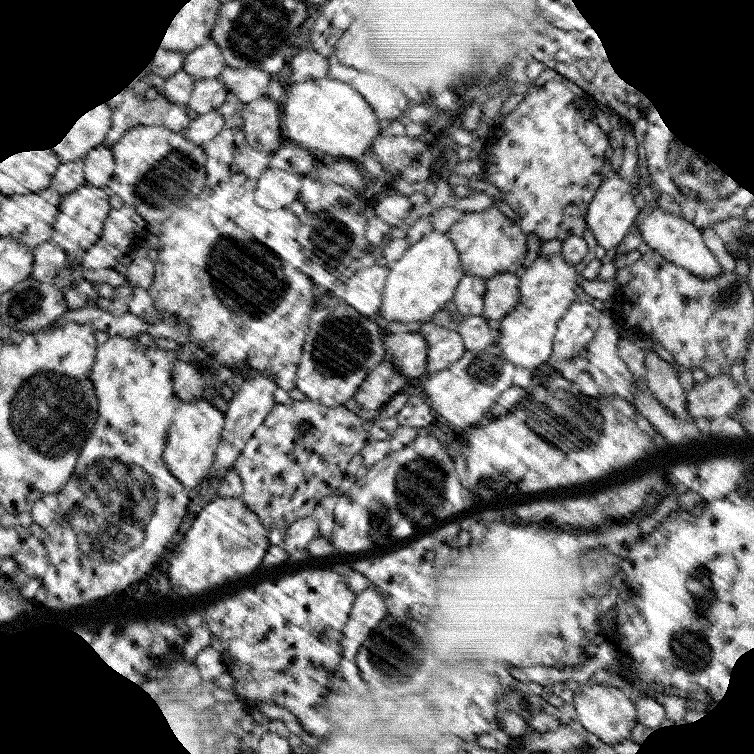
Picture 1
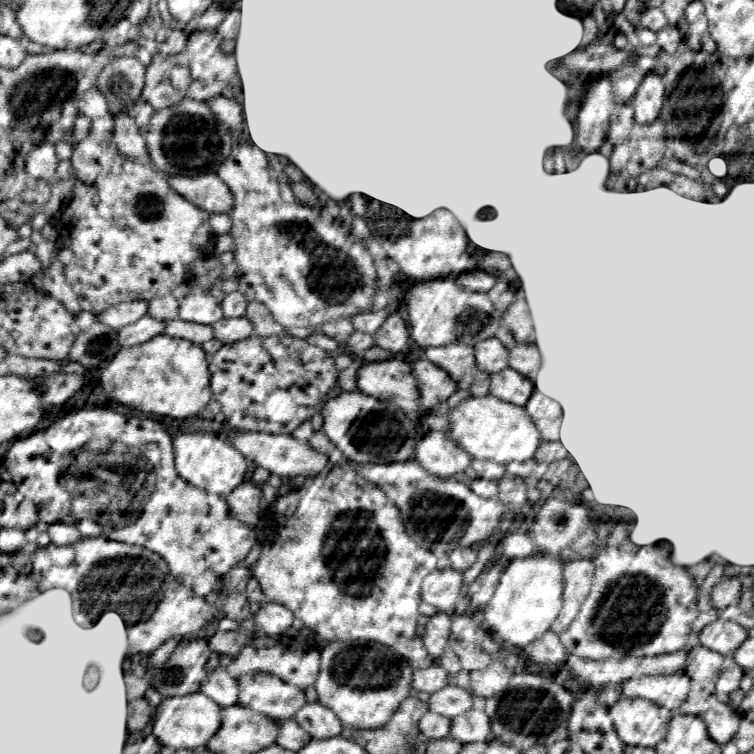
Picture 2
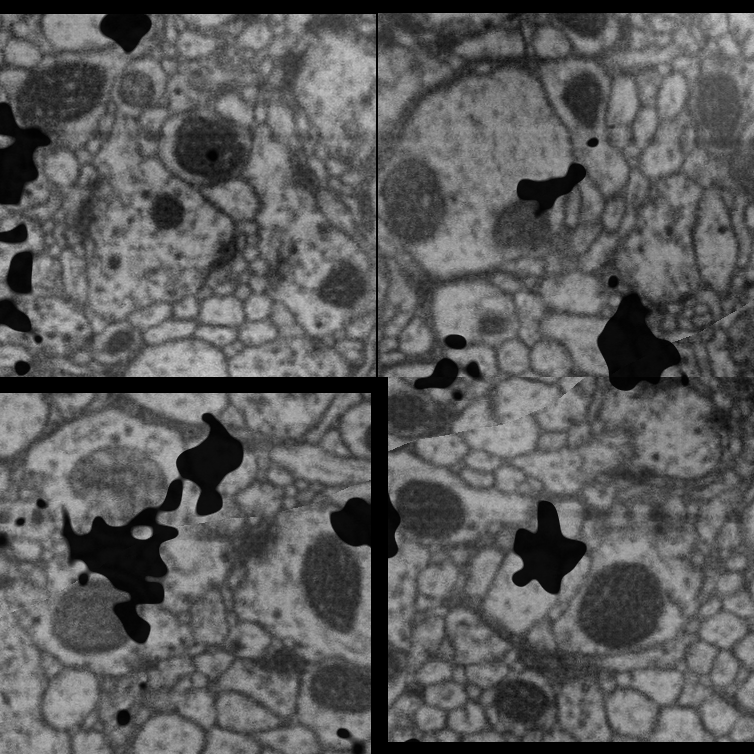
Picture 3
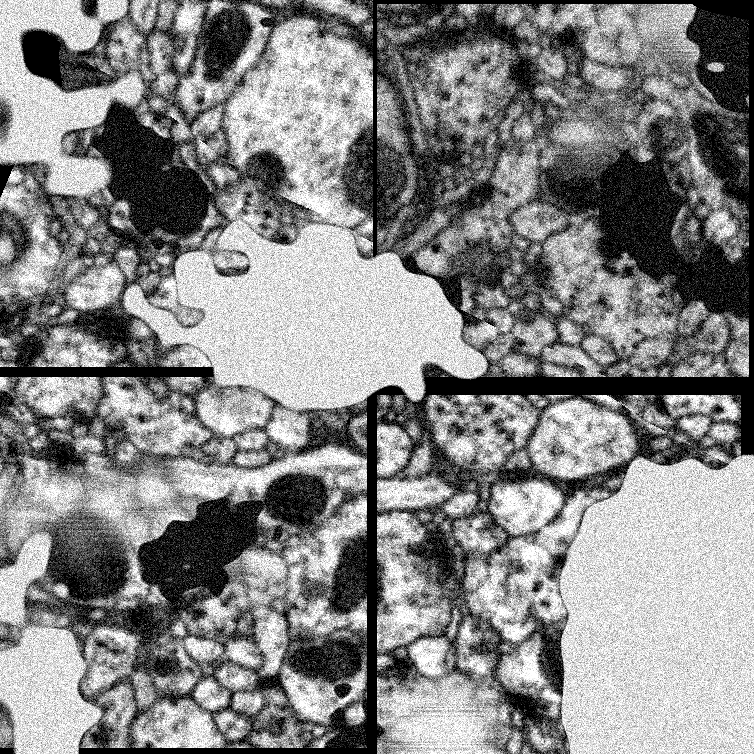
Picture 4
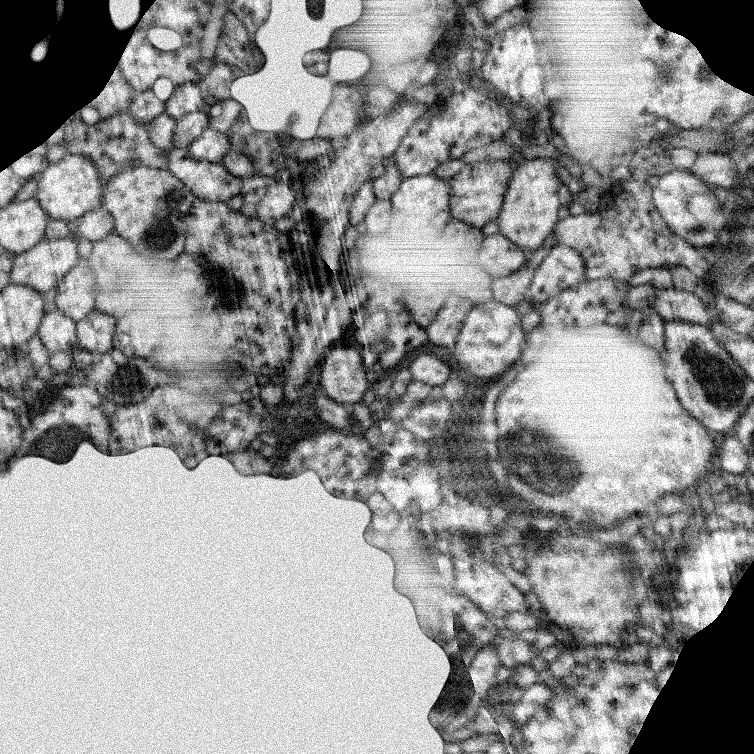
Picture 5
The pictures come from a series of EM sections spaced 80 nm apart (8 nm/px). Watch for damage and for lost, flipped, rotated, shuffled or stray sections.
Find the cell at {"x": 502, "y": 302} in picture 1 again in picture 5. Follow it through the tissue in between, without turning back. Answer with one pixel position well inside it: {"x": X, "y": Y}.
{"x": 497, "y": 256}

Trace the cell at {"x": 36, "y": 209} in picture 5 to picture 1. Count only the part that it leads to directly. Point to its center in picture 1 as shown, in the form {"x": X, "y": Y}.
{"x": 25, "y": 168}

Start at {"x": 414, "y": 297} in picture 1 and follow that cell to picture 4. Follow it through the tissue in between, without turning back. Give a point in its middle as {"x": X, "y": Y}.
{"x": 234, "y": 405}

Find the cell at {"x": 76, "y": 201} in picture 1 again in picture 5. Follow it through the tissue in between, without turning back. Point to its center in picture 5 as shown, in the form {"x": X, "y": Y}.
{"x": 74, "y": 298}

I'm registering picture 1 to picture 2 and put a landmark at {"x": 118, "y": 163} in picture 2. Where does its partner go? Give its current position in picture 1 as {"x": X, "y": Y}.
{"x": 329, "y": 689}

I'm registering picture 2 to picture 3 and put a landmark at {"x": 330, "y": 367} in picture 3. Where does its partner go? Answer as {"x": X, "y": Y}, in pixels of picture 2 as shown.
{"x": 314, "y": 361}

